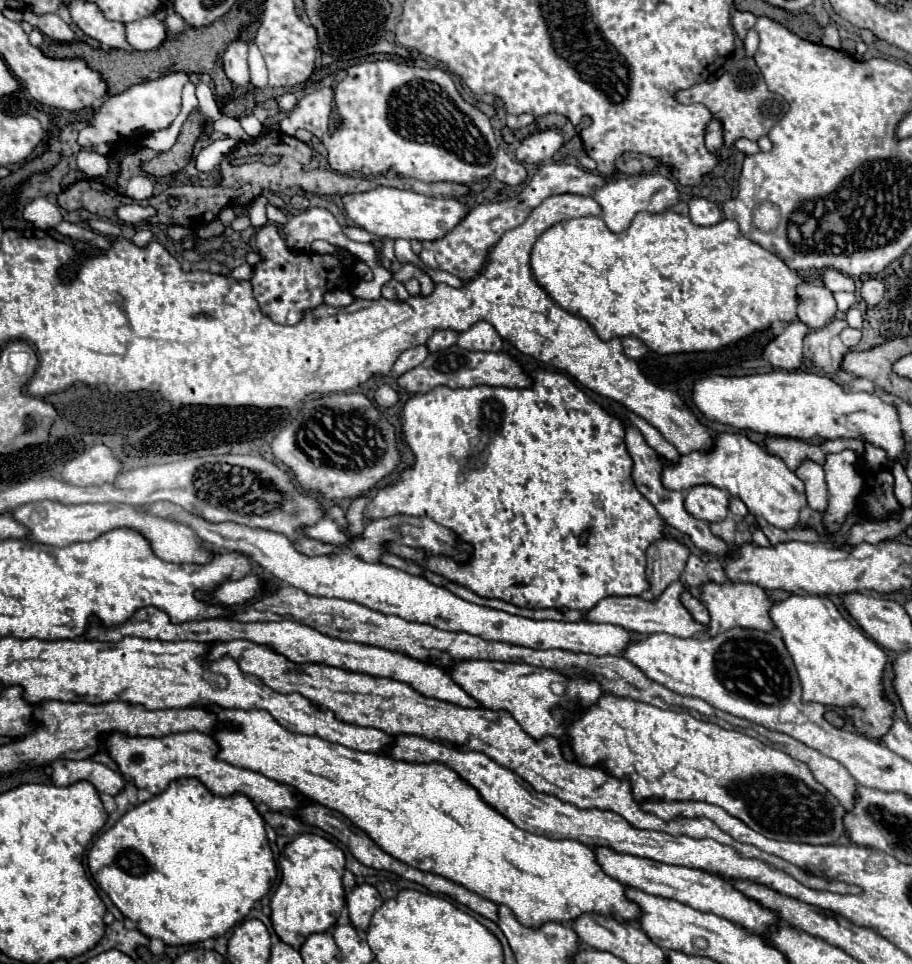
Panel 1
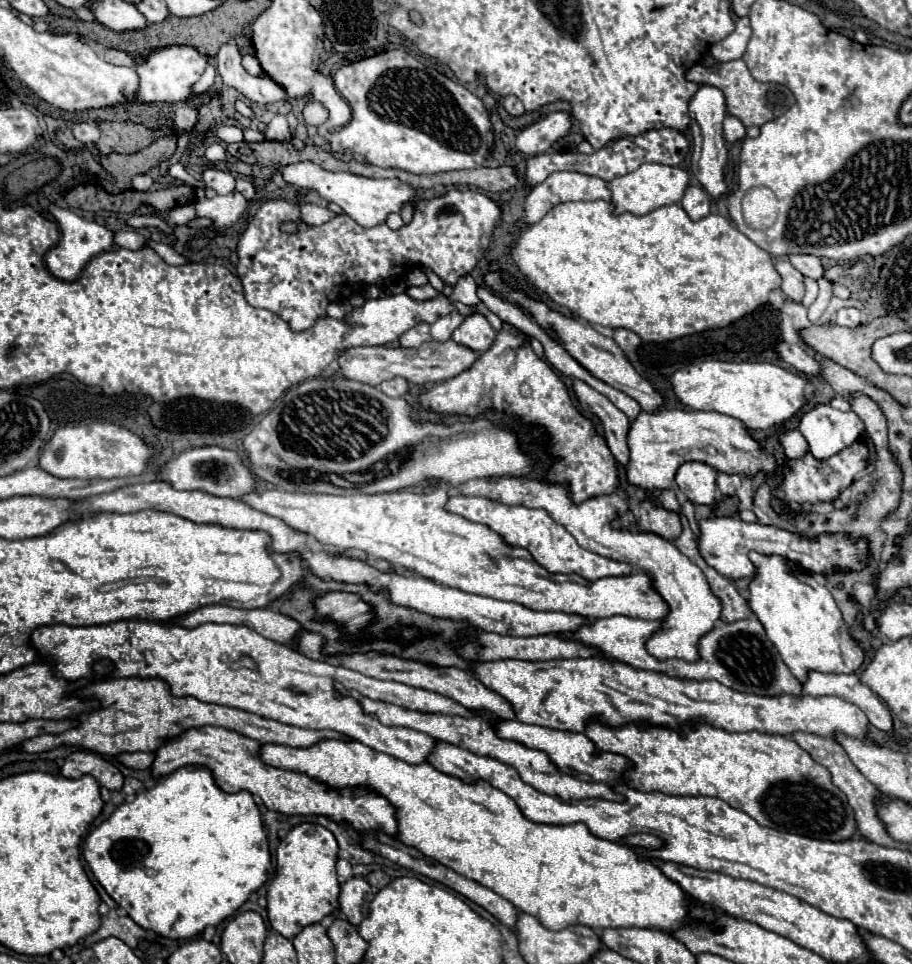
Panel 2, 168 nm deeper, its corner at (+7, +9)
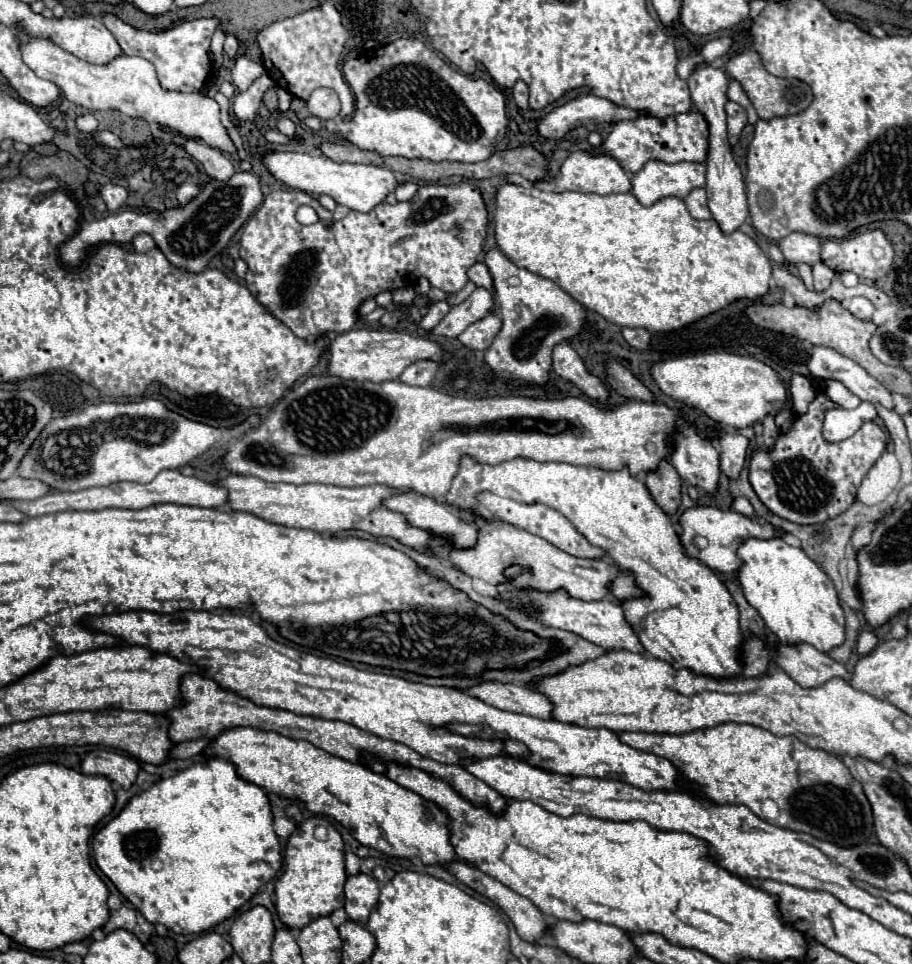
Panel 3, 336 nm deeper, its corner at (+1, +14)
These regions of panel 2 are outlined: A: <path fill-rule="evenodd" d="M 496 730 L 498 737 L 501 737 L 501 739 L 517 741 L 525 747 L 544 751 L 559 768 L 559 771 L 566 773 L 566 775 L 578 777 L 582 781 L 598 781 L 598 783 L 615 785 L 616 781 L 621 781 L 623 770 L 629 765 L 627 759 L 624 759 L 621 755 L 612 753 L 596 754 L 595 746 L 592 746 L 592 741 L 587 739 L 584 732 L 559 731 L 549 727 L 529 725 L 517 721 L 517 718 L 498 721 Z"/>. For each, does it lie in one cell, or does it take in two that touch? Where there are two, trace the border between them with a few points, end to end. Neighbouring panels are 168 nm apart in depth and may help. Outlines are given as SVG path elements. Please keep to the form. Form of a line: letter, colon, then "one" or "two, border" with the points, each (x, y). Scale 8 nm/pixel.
A: one

